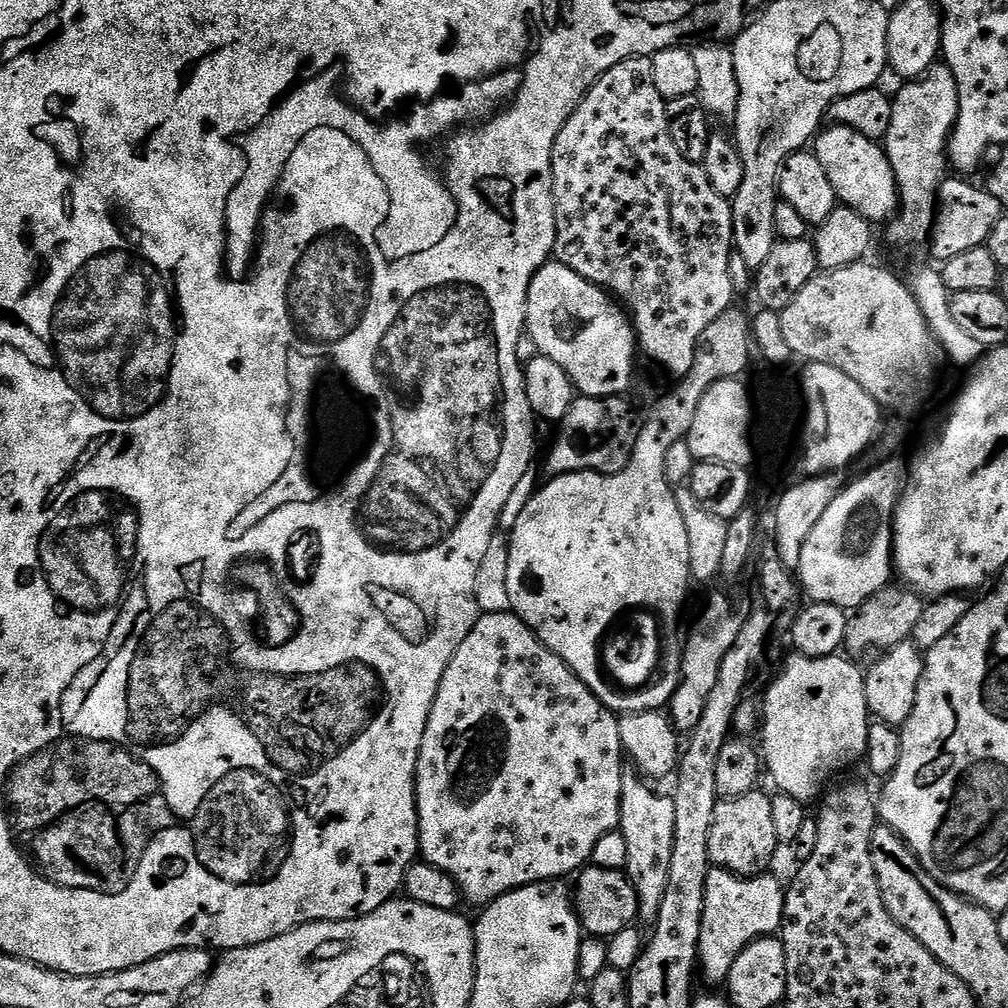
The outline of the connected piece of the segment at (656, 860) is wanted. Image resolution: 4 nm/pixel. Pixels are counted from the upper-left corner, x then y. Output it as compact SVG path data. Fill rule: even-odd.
M640 778L625 779L620 794L620 827L622 838L626 838L626 862L628 863L626 875L628 881L634 886L636 898L640 903L639 919L648 922L655 921L658 910L662 904L662 894L666 892L666 882L670 876L670 854L674 848L674 806L671 799L655 796L647 788L645 781Z

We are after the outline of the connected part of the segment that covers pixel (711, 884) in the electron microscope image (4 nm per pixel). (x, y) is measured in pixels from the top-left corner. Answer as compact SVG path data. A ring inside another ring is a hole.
M709 867L697 953L699 971L704 971L710 983L723 985L727 981L730 966L734 966L734 958L742 954L751 940L779 933L784 917L785 891L785 885L780 885L772 874L745 878L724 868Z

